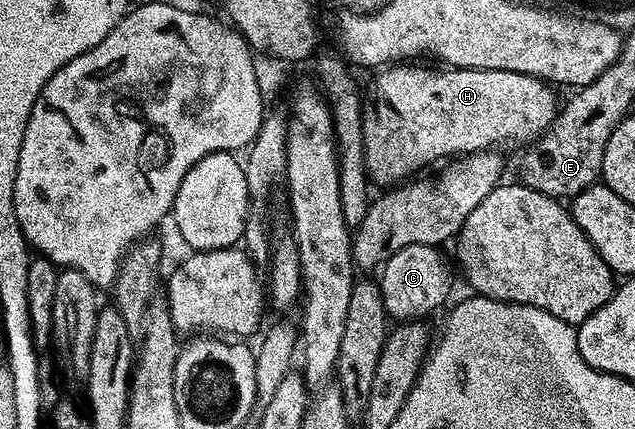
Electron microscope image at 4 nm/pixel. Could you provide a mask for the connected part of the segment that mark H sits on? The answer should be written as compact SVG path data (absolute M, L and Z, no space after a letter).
M397 62L392 66L385 66L376 73L377 76L369 84L369 89L364 89L362 103L362 136L363 150L365 151L365 168L368 172L368 179L374 185L385 184L393 186L398 182L408 181L416 177L420 168L425 168L428 164L433 164L436 160L444 161L446 158L457 158L462 154L470 152L488 152L490 150L506 150L513 148L516 144L520 146L532 145L547 131L556 119L559 111L559 100L552 87L538 76L528 76L519 74L511 70L487 70L486 68L450 68L448 66L436 66L437 68L416 68L413 62Z

